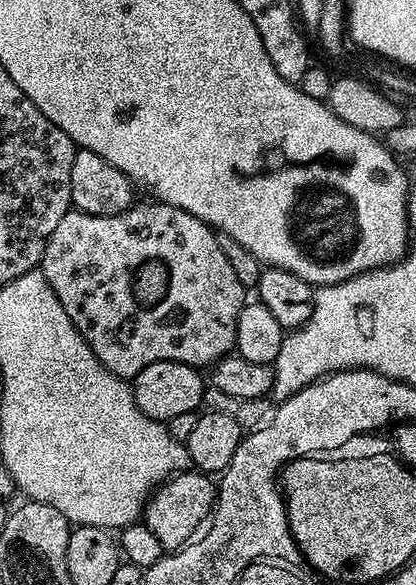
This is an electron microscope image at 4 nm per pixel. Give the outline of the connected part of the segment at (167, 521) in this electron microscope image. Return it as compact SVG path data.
M198 470L177 472L152 492L143 510L142 523L147 524L149 530L153 530L153 534L168 553L177 552L192 543L200 529L208 523L215 507L216 491L216 481L210 475Z

